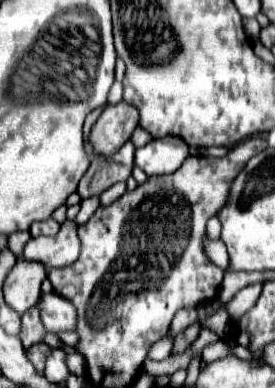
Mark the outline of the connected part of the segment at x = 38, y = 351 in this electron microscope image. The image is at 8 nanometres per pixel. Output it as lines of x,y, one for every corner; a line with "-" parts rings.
35,344
35,346
27,352
27,356
31,358
31,362
35,362
35,366
39,366
39,372
43,372
43,368
45,368
47,352
49,352
49,346
45,346
45,344

